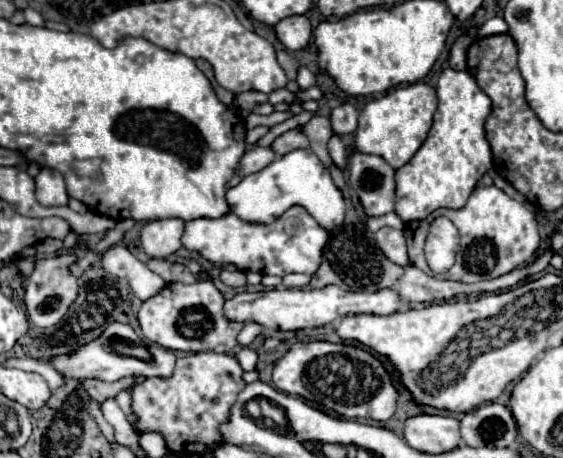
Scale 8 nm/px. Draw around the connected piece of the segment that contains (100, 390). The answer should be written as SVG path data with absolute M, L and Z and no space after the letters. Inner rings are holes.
M120 378L116 382L102 382L102 380L82 380L80 386L92 396L96 402L104 402L108 398L114 398L116 392L128 390L134 384L134 378Z

